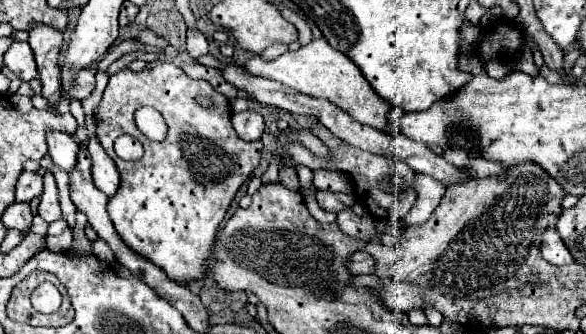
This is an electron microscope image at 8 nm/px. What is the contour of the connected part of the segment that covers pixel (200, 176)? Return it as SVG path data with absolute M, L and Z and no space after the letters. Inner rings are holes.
M155 63L145 67L139 73L129 69L121 69L117 75L109 77L109 83L103 91L101 103L95 111L97 123L97 139L103 145L105 153L115 161L117 171L121 175L121 185L117 193L109 199L107 211L109 217L121 235L121 239L139 255L147 257L151 263L161 267L173 281L189 283L205 277L207 259L211 255L211 245L215 241L215 233L235 199L241 185L251 177L255 167L259 165L263 143L261 141L243 141L237 137L231 125L231 105L229 99L217 93L207 81L195 81L185 75L185 71L173 63ZM195 95L207 95L213 103L211 109L205 109L195 103ZM139 107L153 107L161 111L169 131L165 141L151 141L147 139L135 125L135 111ZM119 135L133 135L143 143L143 157L139 161L123 161L113 151L113 141Z

